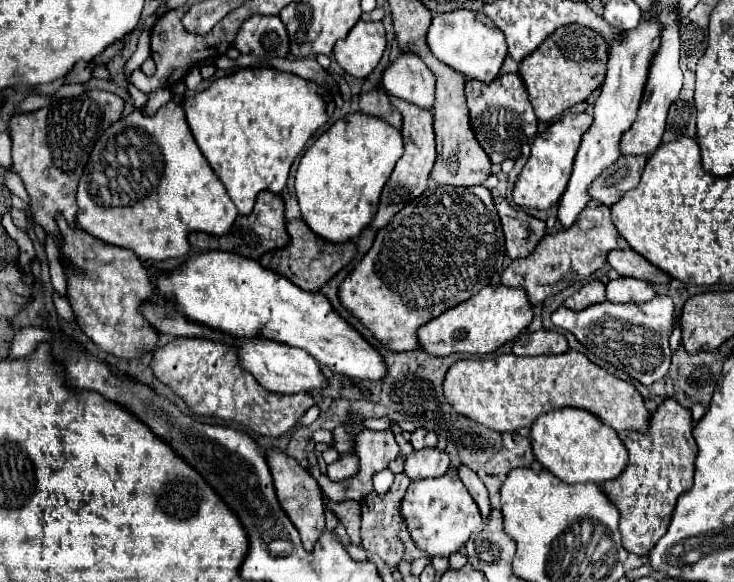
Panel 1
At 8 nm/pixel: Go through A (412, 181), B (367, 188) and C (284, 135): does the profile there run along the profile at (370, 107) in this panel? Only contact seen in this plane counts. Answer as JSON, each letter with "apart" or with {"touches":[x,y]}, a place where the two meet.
{"A":{"touches":[399,112]},"B":{"touches":[378,117]},"C":"apart"}

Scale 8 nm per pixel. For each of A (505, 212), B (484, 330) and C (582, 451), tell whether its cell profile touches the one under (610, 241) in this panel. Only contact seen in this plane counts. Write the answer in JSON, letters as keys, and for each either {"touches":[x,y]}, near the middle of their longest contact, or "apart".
{"A":{"touches":[532,252]},"B":{"touches":[522,289]},"C":"apart"}

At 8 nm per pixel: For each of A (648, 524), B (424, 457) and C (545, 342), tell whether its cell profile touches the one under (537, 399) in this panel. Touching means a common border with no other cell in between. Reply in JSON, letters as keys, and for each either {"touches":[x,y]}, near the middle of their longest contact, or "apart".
{"A":{"touches":[638,430]},"B":"apart","C":{"touches":[536,355]}}

